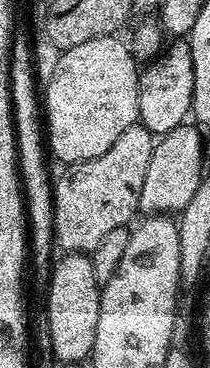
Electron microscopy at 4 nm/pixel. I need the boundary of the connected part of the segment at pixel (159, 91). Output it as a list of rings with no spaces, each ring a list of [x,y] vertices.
[[[174,40],[165,47],[157,58],[147,61],[138,75],[138,122],[148,128],[151,134],[161,136],[176,127],[183,125],[192,114],[192,96],[194,95],[194,69],[192,52],[186,40]]]

